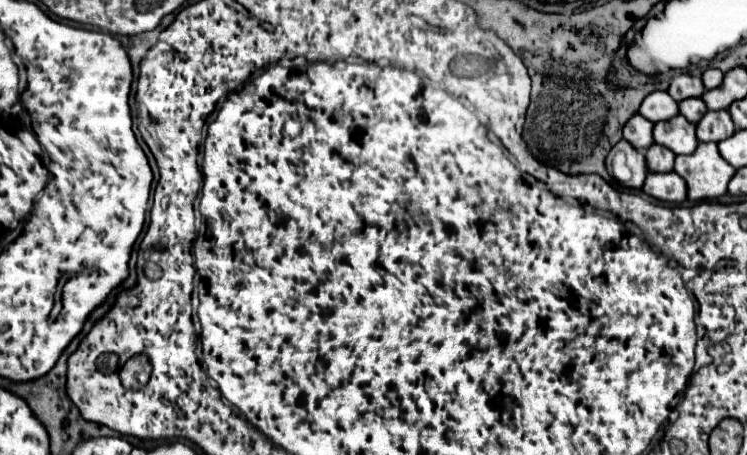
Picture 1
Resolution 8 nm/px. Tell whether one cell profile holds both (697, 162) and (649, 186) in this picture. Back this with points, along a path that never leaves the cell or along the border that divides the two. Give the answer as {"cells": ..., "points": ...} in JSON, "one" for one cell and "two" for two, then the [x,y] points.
{"cells":"two","points":[[674,171],[677,172],[679,176],[682,176],[685,179],[685,182],[687,183],[688,198]]}

